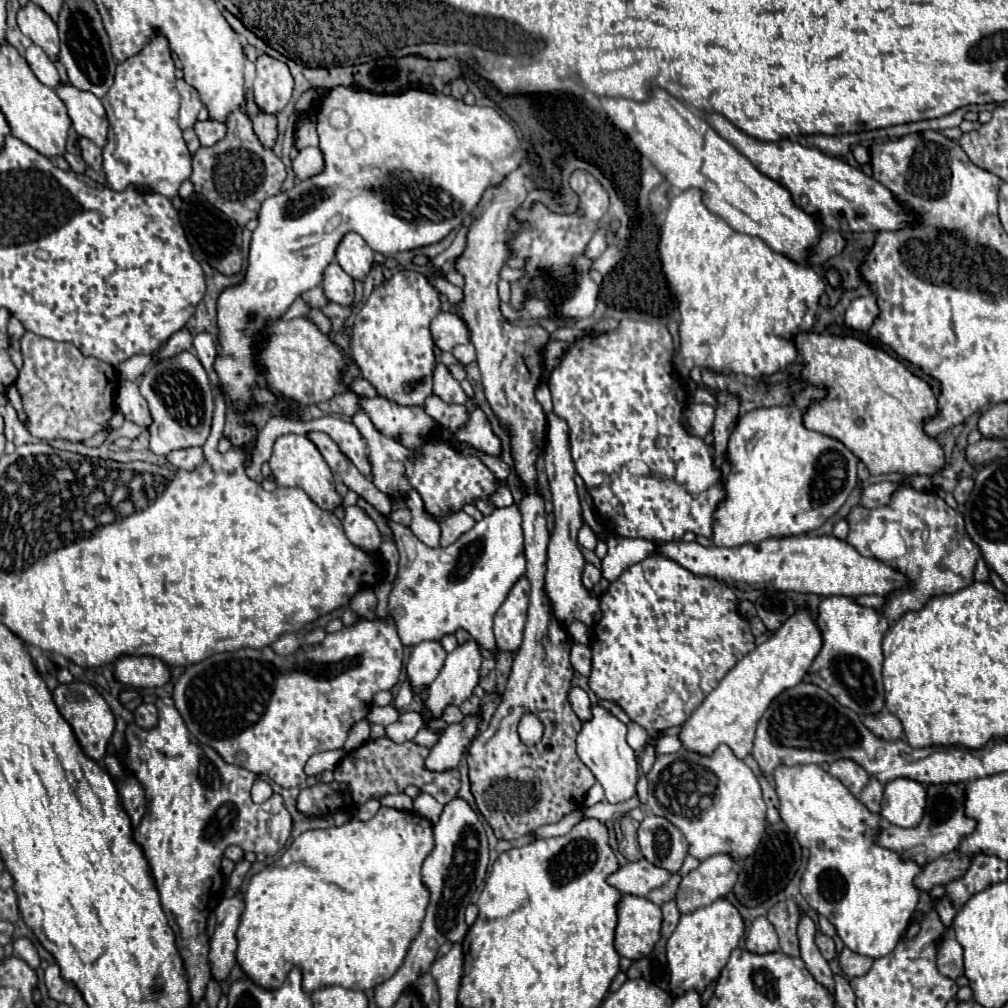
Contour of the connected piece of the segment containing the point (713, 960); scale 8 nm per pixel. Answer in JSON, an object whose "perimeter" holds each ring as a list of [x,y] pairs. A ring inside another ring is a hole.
{"perimeter":[[[726,899],[714,901],[710,907],[702,907],[690,915],[682,915],[676,931],[666,943],[666,957],[670,969],[670,993],[674,997],[696,991],[704,993],[706,985],[720,977],[730,953],[738,947],[740,937],[744,935],[744,923],[734,905]]]}

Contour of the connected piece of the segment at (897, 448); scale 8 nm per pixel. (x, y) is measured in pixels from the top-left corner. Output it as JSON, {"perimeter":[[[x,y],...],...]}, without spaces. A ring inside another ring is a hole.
{"perimeter":[[[800,333],[796,347],[804,363],[802,379],[830,389],[826,399],[814,401],[804,425],[842,441],[872,475],[928,475],[944,467],[942,445],[924,433],[924,423],[938,413],[938,401],[926,381],[912,375],[898,359],[854,337]]]}

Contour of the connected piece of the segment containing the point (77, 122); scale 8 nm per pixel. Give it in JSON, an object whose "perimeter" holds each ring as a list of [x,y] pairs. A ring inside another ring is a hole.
{"perimeter":[[[64,81],[56,85],[56,95],[64,101],[74,131],[82,137],[92,139],[98,147],[106,145],[106,111],[98,97]]]}

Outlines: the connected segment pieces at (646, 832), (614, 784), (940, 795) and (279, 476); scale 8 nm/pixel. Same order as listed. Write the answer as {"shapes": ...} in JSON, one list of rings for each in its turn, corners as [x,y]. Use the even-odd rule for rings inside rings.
{"shapes":[[[[648,815],[638,829],[638,843],[642,855],[656,867],[662,867],[670,873],[680,871],[682,861],[688,853],[686,839],[680,829],[674,829],[664,817]]],[[[602,705],[592,707],[592,719],[584,723],[578,735],[578,757],[594,773],[596,781],[604,787],[606,799],[610,803],[622,803],[636,795],[638,763],[636,763],[636,753],[626,743],[626,725],[618,721]]],[[[928,785],[928,807],[924,819],[916,829],[902,829],[890,823],[880,825],[878,845],[898,853],[902,859],[914,859],[918,865],[934,861],[958,847],[958,841],[974,831],[974,821],[964,815],[964,787],[962,785]],[[908,849],[908,851],[906,851]]],[[[282,435],[274,443],[274,453],[270,457],[270,469],[274,475],[274,481],[278,487],[300,487],[308,493],[308,497],[326,511],[334,511],[336,507],[342,507],[342,497],[338,495],[338,505],[336,505],[336,487],[334,487],[334,475],[330,467],[326,465],[324,457],[316,449],[316,445],[306,437],[306,435]]]]}

